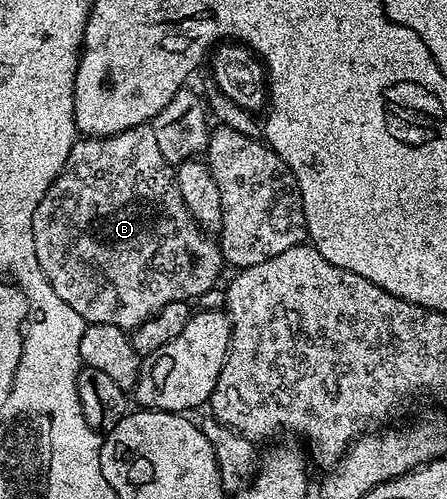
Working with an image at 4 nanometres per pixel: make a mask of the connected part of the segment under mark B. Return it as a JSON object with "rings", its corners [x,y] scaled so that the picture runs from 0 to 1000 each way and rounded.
{"rings":[[[311,248],[253,273],[172,279],[143,343],[107,375],[85,421],[76,421],[72,467],[85,533],[94,533],[116,571],[132,571],[134,529],[152,543],[161,577],[134,573],[125,587],[157,621],[174,621],[190,651],[235,649],[293,661],[362,621],[362,613],[400,601],[436,603],[479,575],[477,483],[472,489],[447,461],[432,473],[376,467],[376,399],[394,391],[387,331],[362,317],[353,277],[345,277],[345,261],[331,248]]]}

